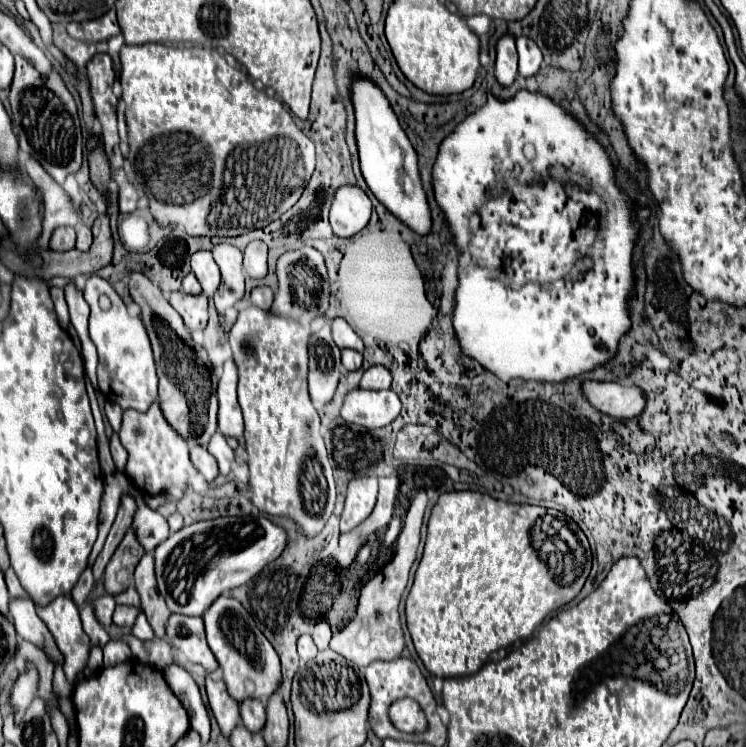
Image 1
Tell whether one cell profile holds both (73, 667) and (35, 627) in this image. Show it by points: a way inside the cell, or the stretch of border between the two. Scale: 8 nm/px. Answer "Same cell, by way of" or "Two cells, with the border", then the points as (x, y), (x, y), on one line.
Two cells, with the border (36, 607), (39, 618), (47, 625), (59, 652), (62, 654), (63, 663), (61, 664)

